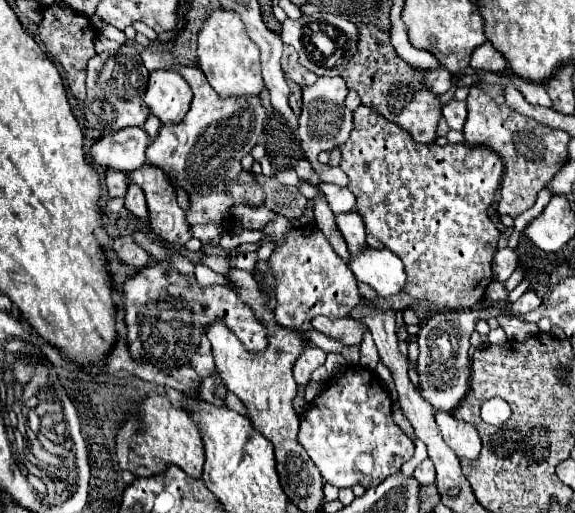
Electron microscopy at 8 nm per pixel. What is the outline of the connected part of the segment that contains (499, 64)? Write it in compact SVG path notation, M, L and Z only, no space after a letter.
M489 43L477 47L471 55L471 67L475 71L489 71L489 73L501 73L507 69L507 63L503 57L499 57L499 51L495 51Z

